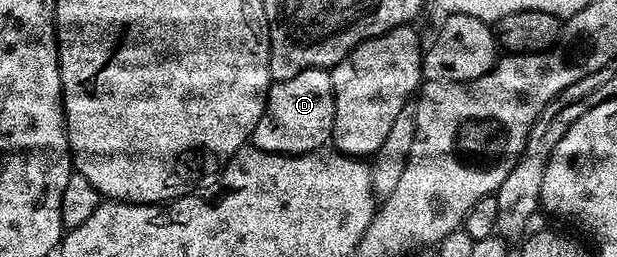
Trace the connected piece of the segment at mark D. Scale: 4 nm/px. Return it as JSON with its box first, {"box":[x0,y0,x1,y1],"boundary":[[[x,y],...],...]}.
{"box":[252,70,334,154],"boundary":[[[305,70],[288,80],[274,82],[266,94],[266,107],[254,129],[252,144],[273,154],[307,154],[321,150],[331,141],[334,133],[334,89],[330,70]]]}

